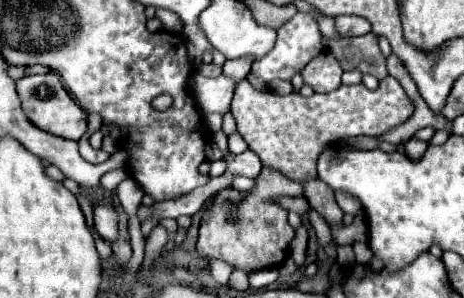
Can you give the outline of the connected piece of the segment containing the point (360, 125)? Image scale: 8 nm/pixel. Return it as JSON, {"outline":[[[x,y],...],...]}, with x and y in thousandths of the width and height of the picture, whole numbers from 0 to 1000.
{"outline":[[[832,258],[810,305],[793,305],[776,285],[733,285],[728,299],[690,319],[655,326],[647,312],[599,319],[591,305],[552,305],[526,265],[513,285],[513,319],[500,332],[500,386],[513,419],[513,446],[534,493],[560,527],[565,554],[586,560],[651,614],[681,594],[685,520],[733,473],[737,460],[797,453],[819,460],[858,419],[866,419],[892,372],[892,352],[875,326],[871,299],[849,258]]]}

